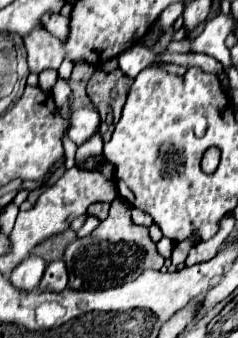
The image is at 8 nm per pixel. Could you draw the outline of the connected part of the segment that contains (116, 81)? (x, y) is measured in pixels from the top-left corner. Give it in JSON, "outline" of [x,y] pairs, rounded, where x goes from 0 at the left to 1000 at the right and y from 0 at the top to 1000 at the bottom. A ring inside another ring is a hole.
{"outline":[[[408,201],[366,249],[366,278],[424,343],[416,396],[433,420],[458,420],[475,396],[475,379],[508,343],[517,296],[534,290],[534,260],[550,254],[550,237],[559,231],[517,219],[517,207],[500,201],[458,219]]]}

